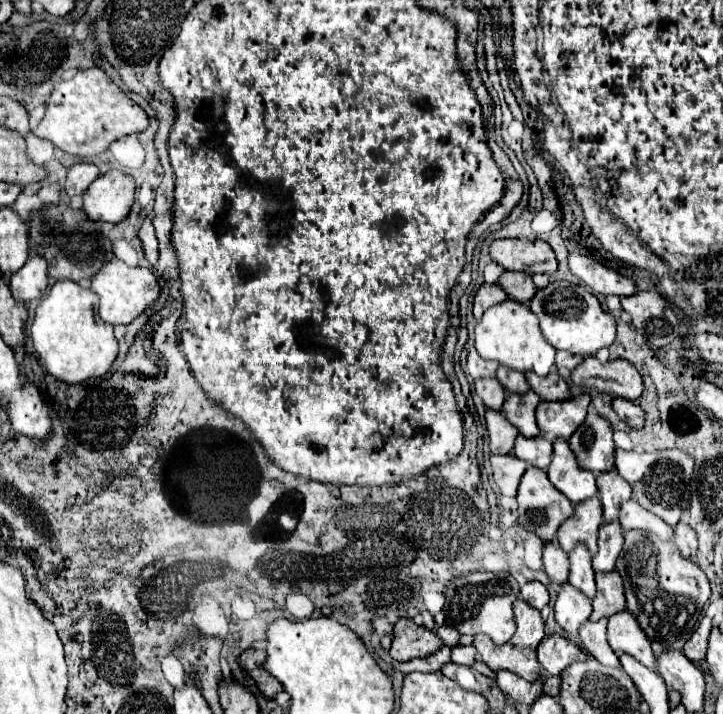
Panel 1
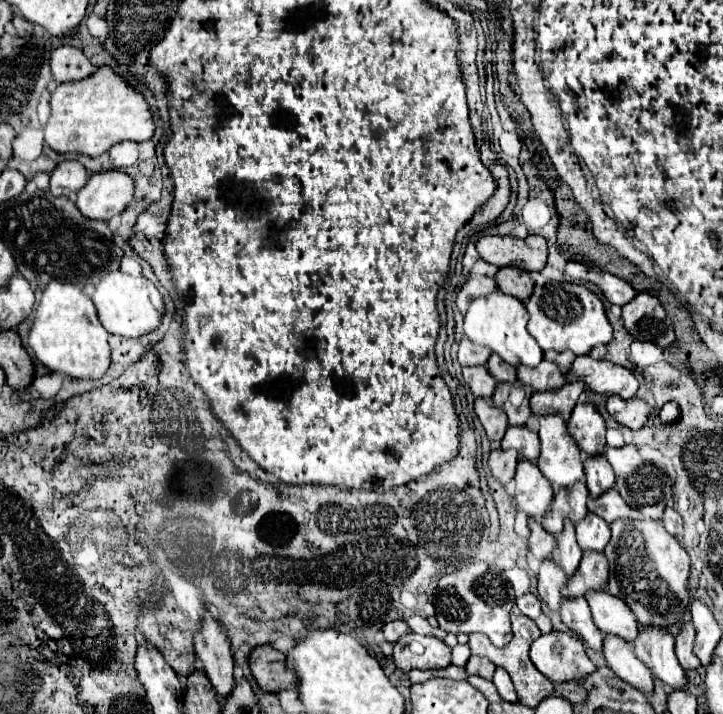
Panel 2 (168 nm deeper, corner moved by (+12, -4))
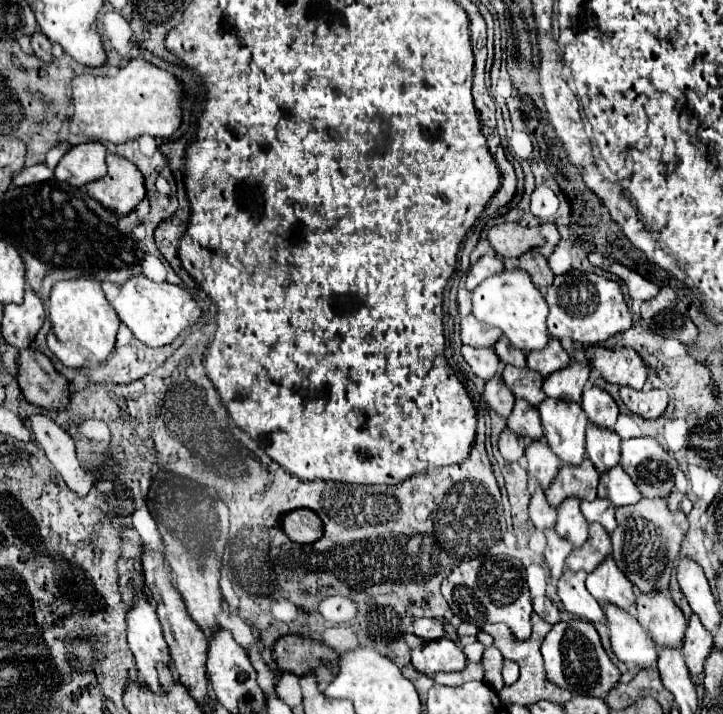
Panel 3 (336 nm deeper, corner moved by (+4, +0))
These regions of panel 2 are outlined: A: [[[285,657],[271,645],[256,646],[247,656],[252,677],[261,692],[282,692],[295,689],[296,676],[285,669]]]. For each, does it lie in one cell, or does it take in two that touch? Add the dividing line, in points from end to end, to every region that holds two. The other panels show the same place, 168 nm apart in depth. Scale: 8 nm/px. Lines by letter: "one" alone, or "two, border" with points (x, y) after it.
A: one

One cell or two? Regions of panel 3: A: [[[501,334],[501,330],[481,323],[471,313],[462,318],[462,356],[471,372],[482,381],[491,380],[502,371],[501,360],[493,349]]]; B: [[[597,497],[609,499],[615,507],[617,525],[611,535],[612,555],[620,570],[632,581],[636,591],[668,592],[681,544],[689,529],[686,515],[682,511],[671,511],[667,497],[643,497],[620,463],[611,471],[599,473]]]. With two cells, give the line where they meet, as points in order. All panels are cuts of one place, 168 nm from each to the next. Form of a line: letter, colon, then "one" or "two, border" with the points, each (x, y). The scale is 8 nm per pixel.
A: two, border (463, 345), (468, 344), (470, 346), (492, 348)
B: two, border (642, 496), (634, 503), (618, 506), (615, 509)

